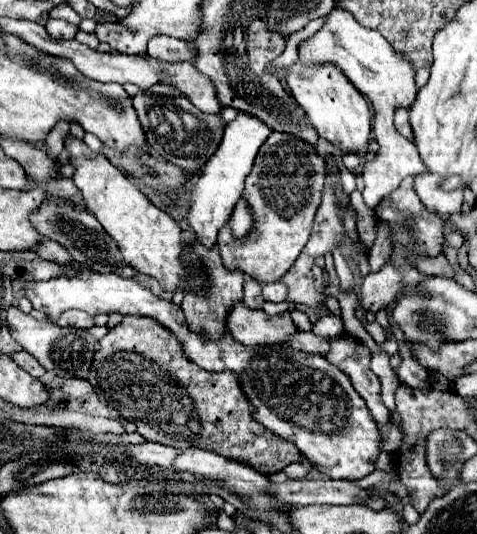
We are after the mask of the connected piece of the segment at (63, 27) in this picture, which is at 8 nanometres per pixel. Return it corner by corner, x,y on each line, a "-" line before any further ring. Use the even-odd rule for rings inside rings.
49,19
45,29
49,31
49,35
53,39
75,39
75,33
79,31
77,25
69,23
69,21
63,21
63,19

